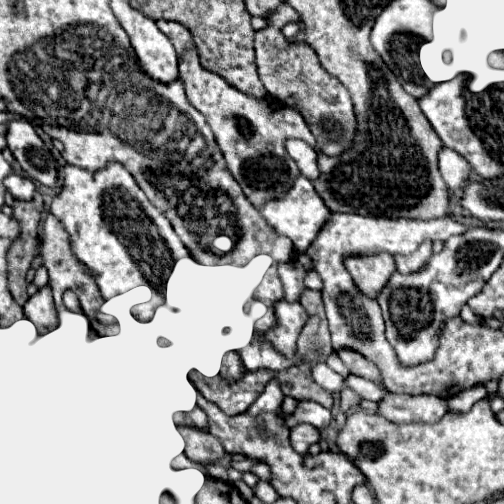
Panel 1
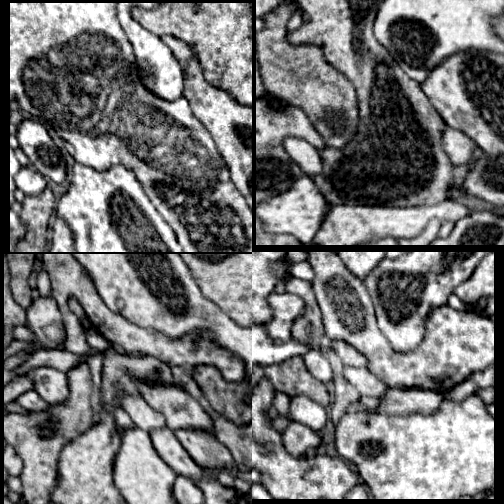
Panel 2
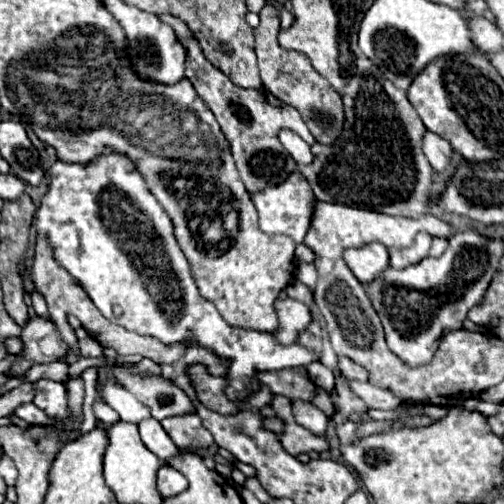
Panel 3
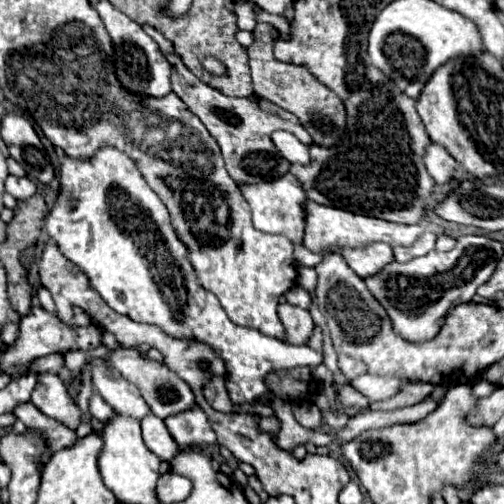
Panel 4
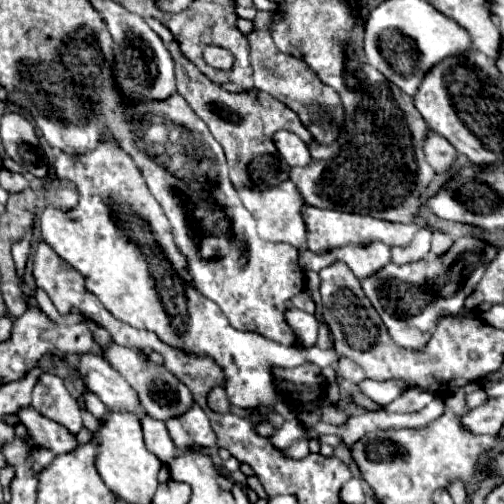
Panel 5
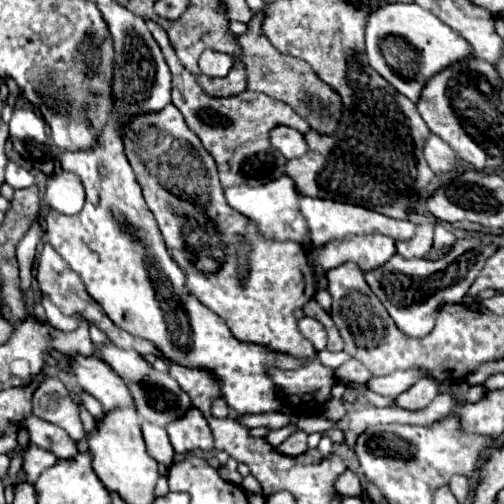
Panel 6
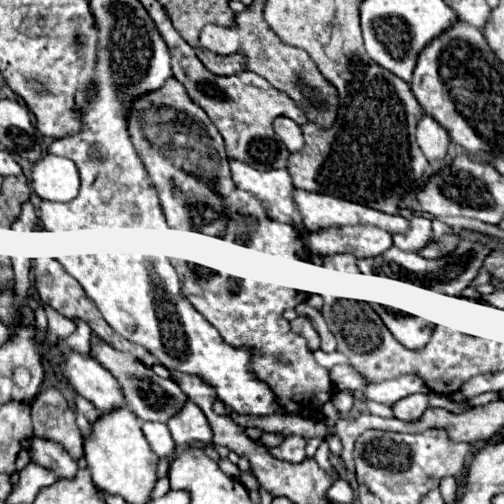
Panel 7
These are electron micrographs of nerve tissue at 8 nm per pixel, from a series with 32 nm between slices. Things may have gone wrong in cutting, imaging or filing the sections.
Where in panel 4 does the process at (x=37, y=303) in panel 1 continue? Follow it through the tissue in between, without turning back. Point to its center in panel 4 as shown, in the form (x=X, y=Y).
(x=41, y=334)

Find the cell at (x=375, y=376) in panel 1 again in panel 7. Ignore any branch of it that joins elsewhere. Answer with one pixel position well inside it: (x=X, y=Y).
(x=344, y=377)

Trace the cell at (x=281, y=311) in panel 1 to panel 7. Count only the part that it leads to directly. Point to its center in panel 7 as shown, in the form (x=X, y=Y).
(x=302, y=326)

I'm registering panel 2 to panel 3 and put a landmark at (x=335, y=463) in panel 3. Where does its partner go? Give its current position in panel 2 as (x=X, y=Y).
(x=331, y=458)

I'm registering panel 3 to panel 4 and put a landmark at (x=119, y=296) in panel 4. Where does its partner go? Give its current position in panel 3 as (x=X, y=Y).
(x=114, y=310)

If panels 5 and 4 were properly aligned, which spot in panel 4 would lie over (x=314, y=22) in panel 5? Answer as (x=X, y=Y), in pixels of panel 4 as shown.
(x=315, y=33)

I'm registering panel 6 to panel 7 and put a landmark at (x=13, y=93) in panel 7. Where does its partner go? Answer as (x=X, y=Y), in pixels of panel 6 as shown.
(x=29, y=102)

